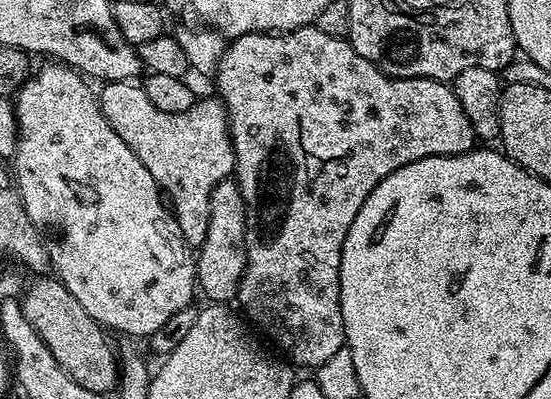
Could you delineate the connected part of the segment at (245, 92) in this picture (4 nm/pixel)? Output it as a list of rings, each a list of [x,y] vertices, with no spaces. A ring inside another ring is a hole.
[[[315,25],[284,33],[263,35],[251,33],[236,36],[224,48],[222,57],[218,61],[215,79],[217,79],[216,98],[224,103],[225,116],[229,118],[229,136],[235,153],[233,166],[235,182],[245,202],[247,261],[237,290],[236,302],[241,303],[240,310],[244,318],[266,340],[269,338],[275,346],[282,347],[290,355],[288,358],[298,368],[301,366],[316,369],[319,365],[323,365],[323,361],[327,361],[327,357],[339,353],[339,349],[346,346],[345,326],[341,312],[343,241],[347,241],[347,229],[351,229],[351,221],[355,221],[359,209],[363,209],[363,201],[367,201],[371,189],[375,189],[375,185],[379,185],[383,177],[395,173],[395,169],[403,169],[403,165],[411,165],[411,161],[423,161],[423,157],[458,155],[474,150],[478,142],[477,134],[471,129],[471,121],[467,121],[467,113],[463,113],[463,105],[459,105],[453,88],[448,82],[440,79],[393,79],[380,71],[371,61],[367,61],[367,57],[359,57],[359,53],[355,53],[355,49],[349,44],[348,38],[327,37],[327,33],[323,33]]]

